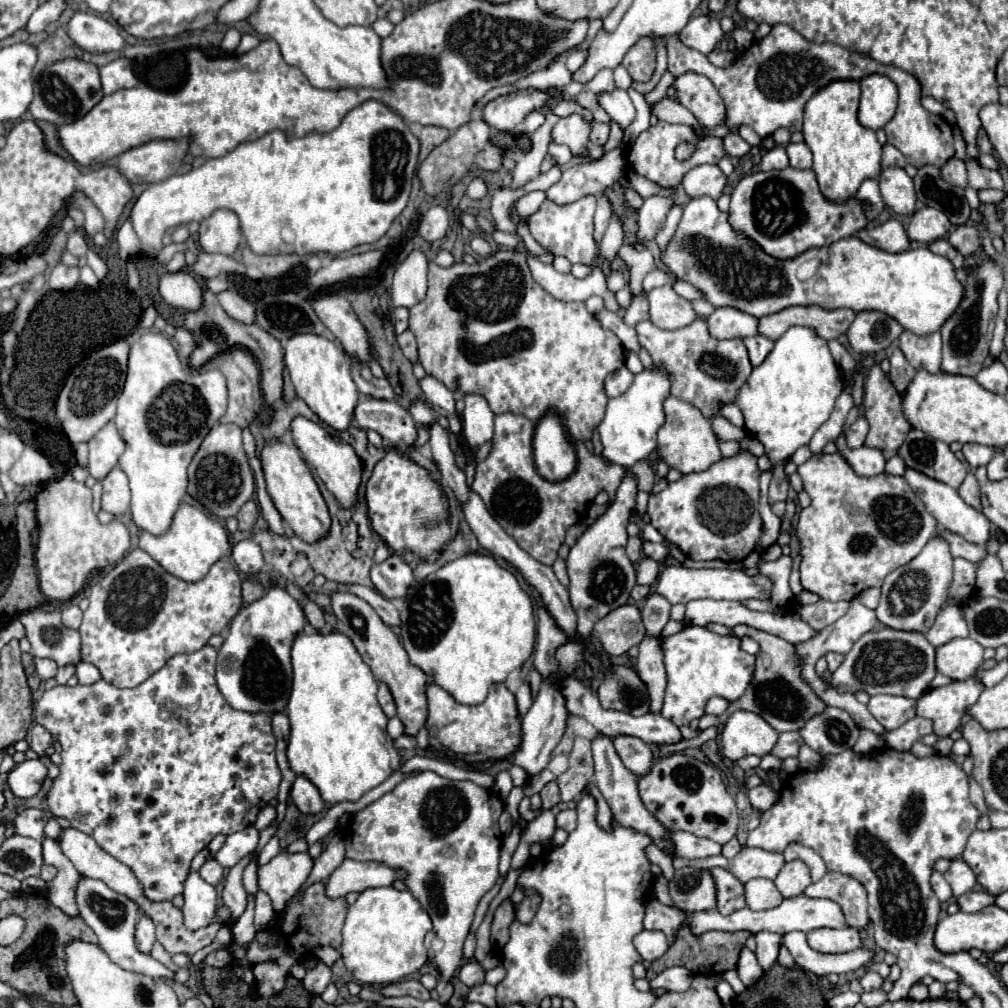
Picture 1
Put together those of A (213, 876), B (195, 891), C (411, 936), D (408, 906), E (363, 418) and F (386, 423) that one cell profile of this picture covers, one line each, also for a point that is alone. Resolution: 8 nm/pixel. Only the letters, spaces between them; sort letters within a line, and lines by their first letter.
A
B
C D
E F

